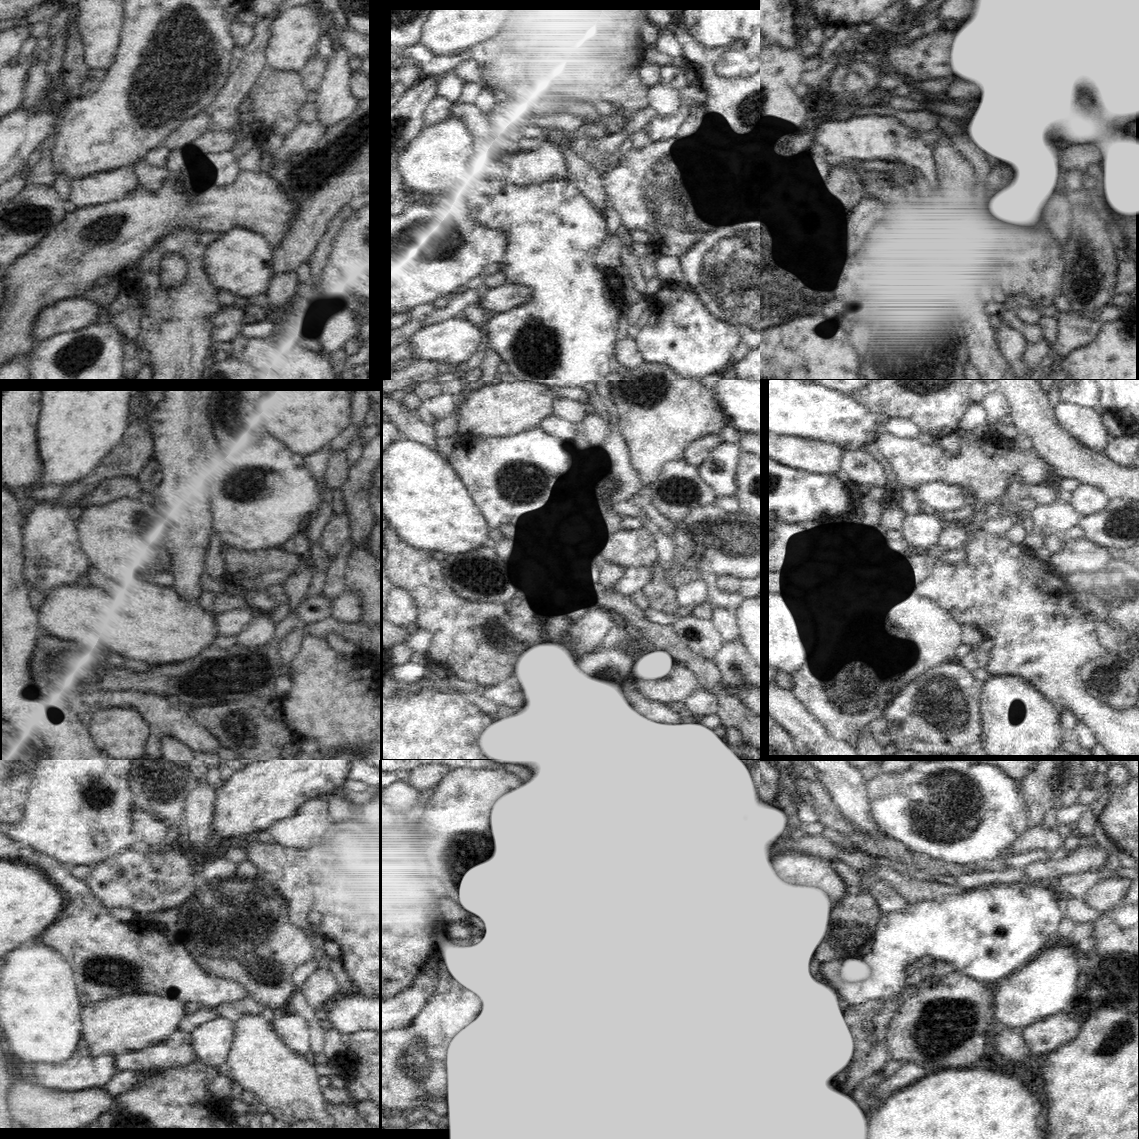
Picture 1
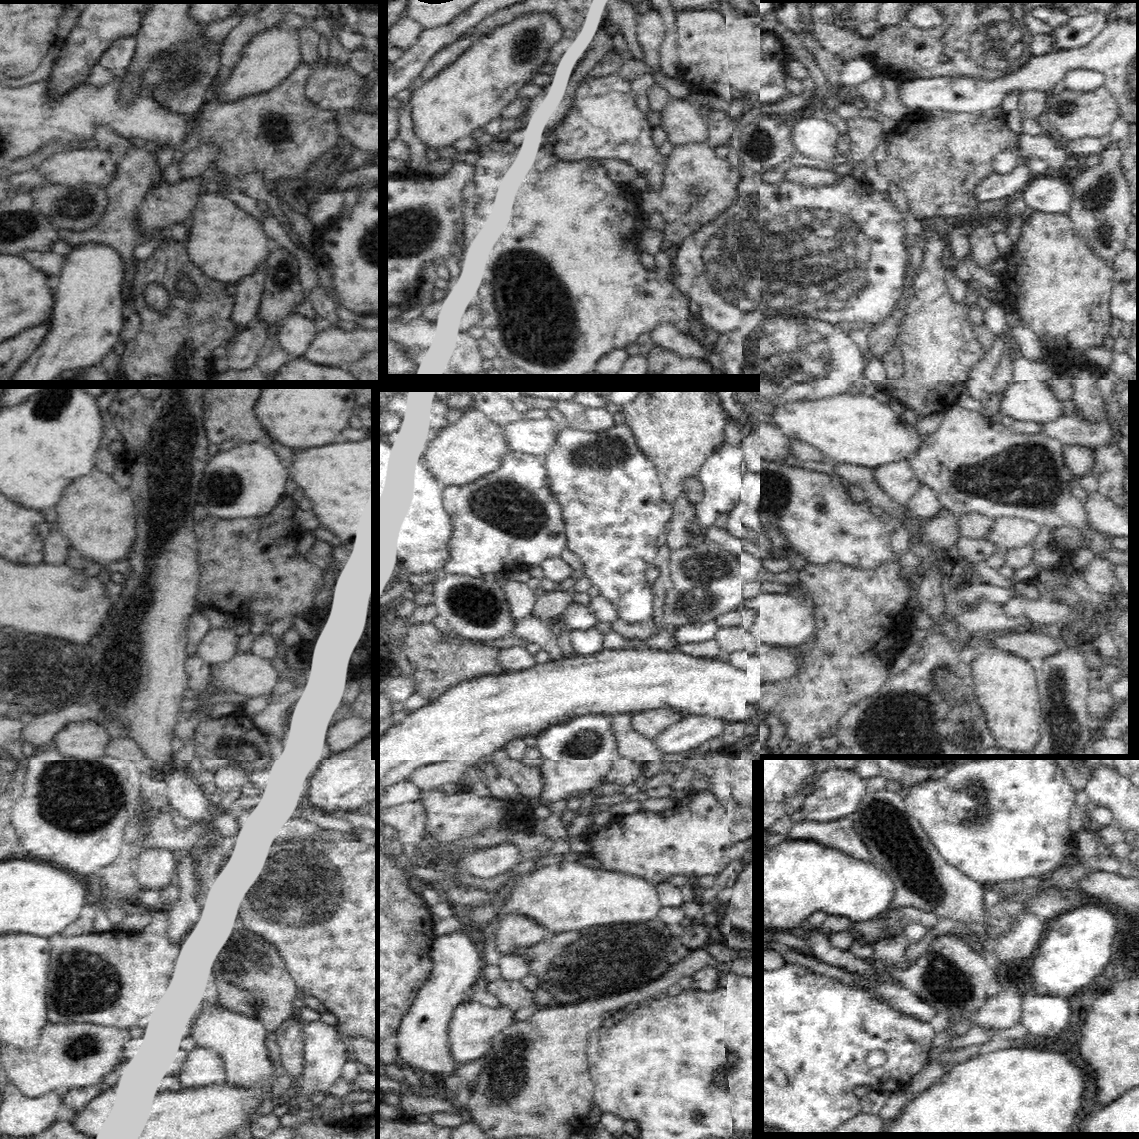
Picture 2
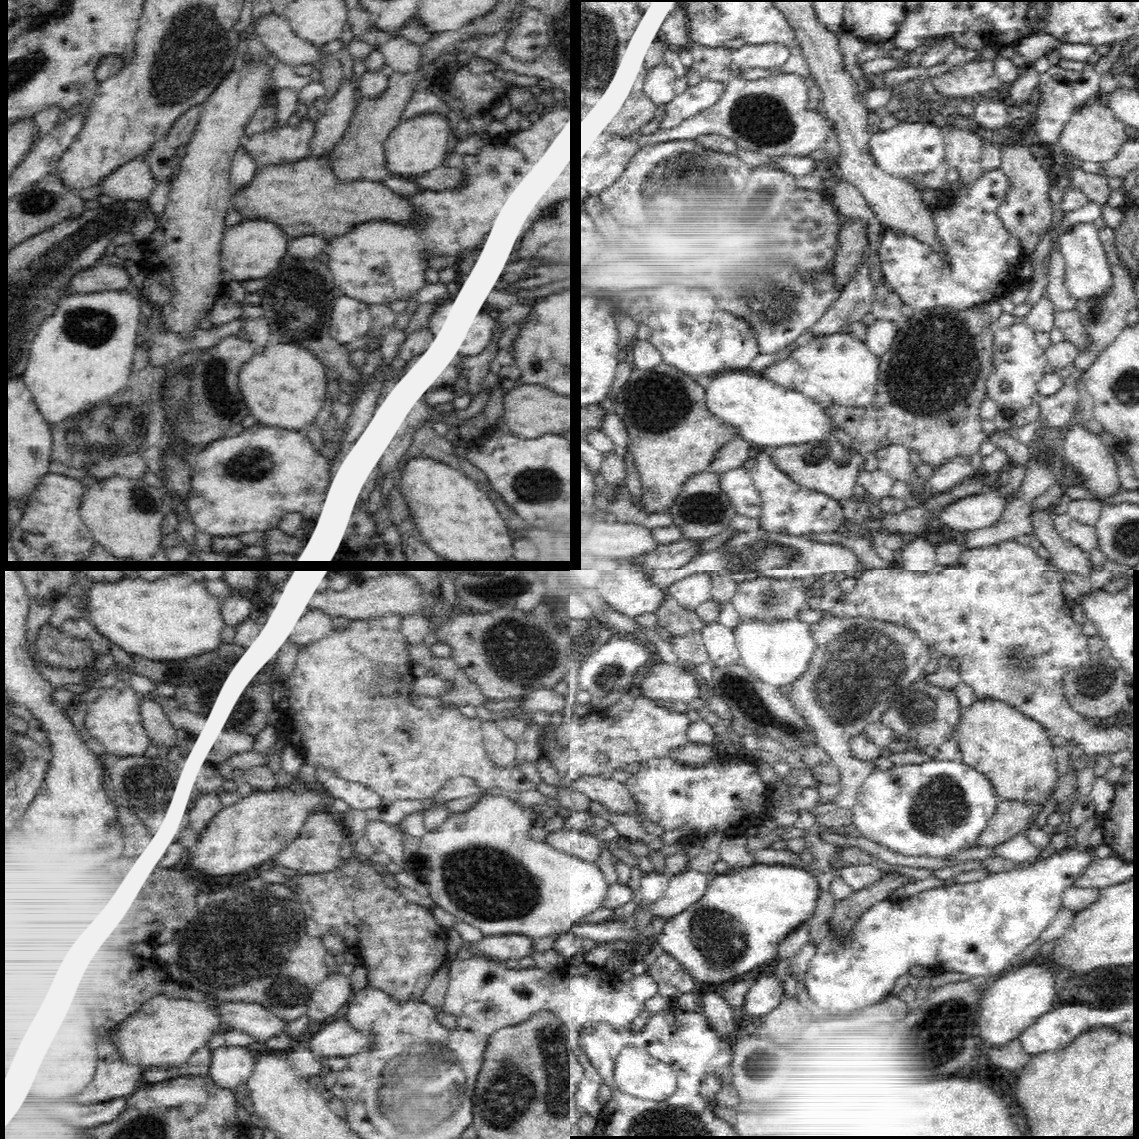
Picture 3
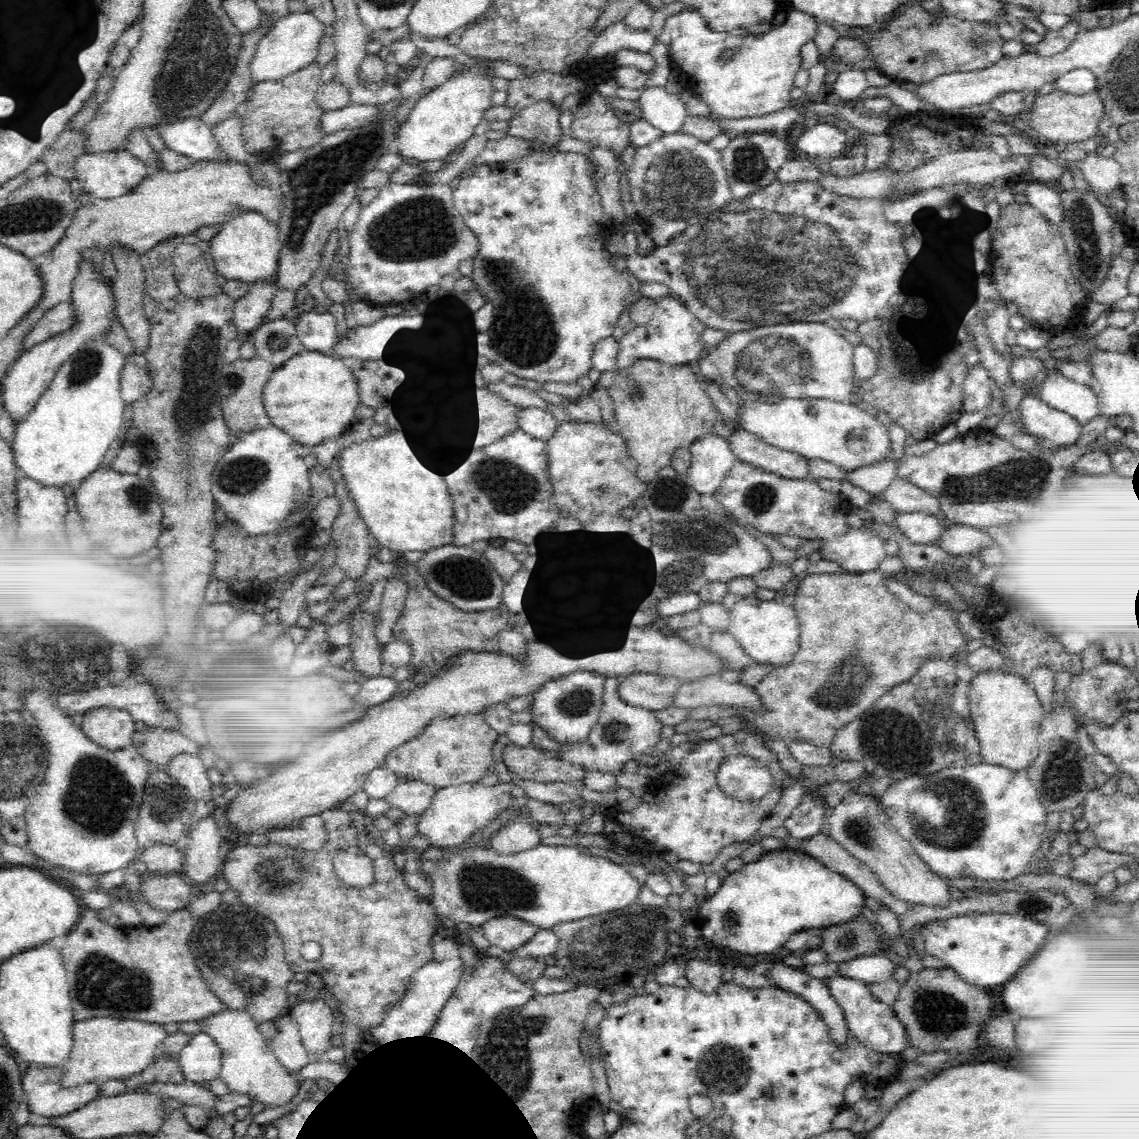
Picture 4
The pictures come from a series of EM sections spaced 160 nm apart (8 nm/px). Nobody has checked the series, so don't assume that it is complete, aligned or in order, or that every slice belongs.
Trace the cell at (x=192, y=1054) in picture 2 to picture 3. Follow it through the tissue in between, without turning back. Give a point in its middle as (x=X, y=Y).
(x=231, y=1068)

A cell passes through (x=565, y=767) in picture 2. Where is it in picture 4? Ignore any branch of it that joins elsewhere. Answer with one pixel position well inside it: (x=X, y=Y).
(x=568, y=707)

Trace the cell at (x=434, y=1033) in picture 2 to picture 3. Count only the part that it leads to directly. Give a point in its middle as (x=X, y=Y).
(x=338, y=1040)

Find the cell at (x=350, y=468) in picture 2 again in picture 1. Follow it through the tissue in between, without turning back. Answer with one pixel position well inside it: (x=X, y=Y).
(x=421, y=493)

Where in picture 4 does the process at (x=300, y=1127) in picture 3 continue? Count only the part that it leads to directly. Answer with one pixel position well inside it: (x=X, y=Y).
(x=248, y=1066)

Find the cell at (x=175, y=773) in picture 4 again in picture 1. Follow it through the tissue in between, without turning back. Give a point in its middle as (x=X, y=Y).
(x=180, y=758)

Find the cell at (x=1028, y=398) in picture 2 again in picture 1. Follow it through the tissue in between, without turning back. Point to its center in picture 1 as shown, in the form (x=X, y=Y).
(x=1083, y=424)

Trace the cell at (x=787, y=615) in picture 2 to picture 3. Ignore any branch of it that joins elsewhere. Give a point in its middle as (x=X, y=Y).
(x=777, y=654)

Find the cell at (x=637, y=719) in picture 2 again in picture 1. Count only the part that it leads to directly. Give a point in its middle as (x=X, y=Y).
(x=684, y=682)

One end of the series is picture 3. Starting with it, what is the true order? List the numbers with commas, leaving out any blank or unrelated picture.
3, 1, 4, 2

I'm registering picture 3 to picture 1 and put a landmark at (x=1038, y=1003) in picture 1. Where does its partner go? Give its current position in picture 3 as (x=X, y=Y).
(x=1031, y=1004)

